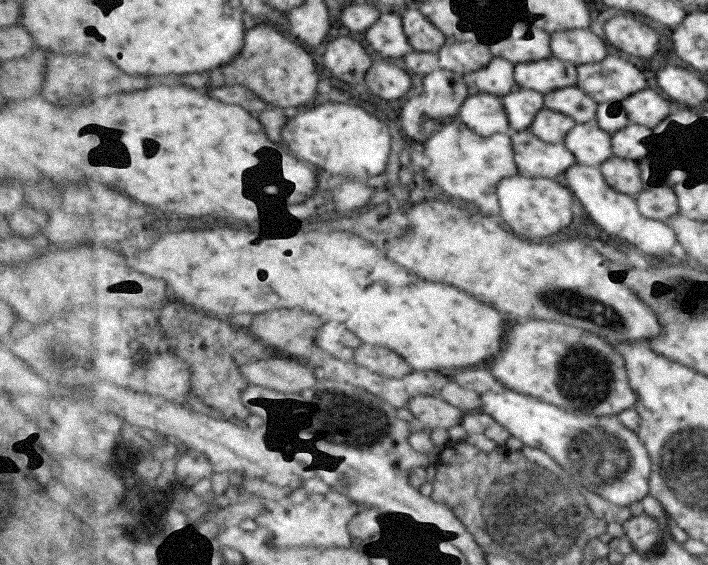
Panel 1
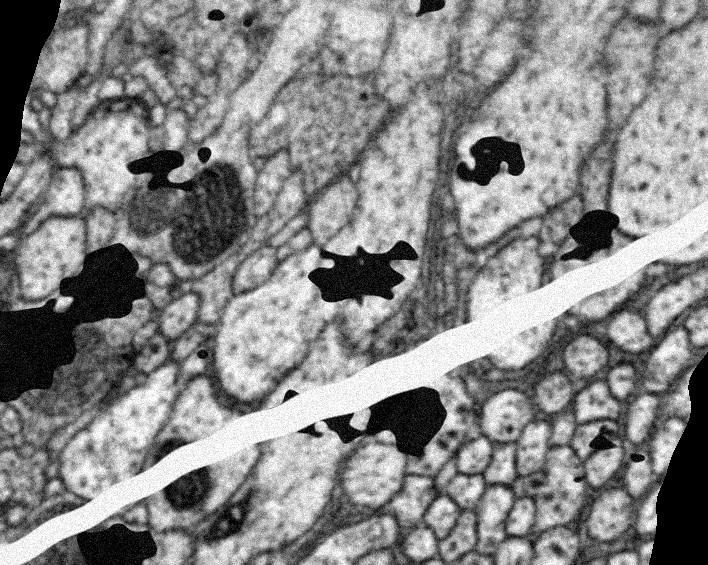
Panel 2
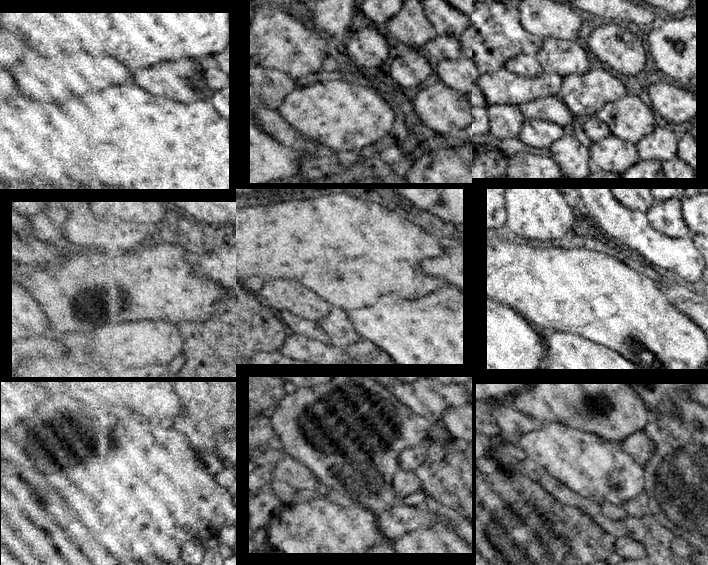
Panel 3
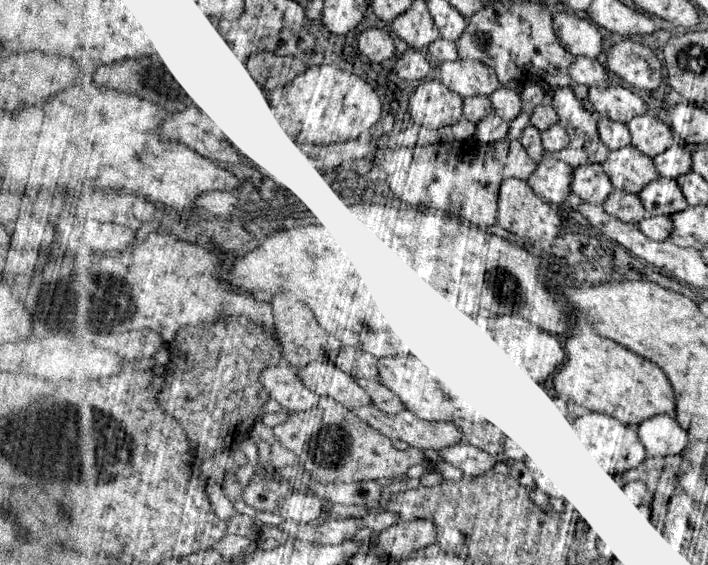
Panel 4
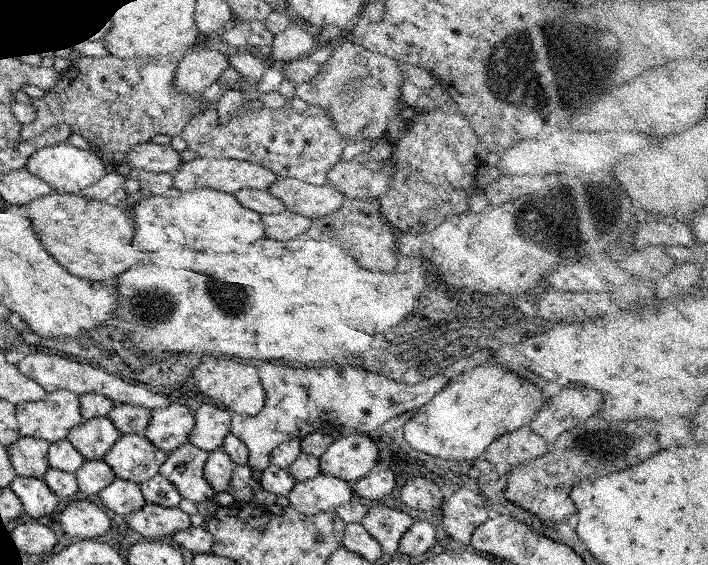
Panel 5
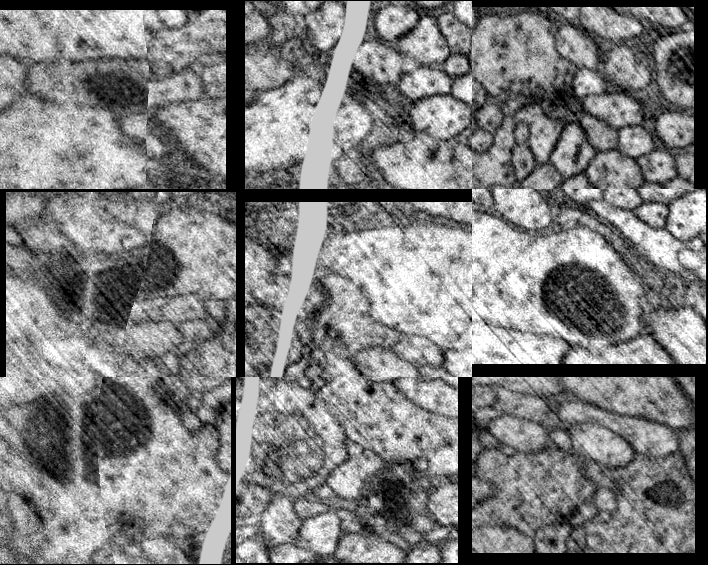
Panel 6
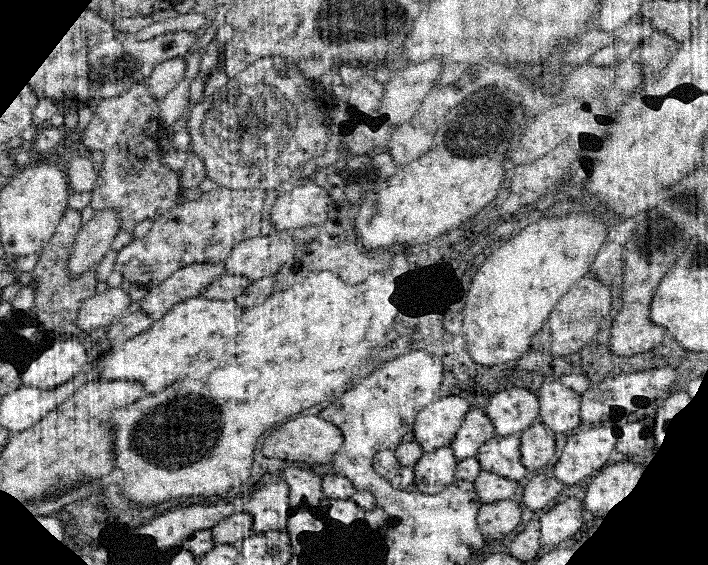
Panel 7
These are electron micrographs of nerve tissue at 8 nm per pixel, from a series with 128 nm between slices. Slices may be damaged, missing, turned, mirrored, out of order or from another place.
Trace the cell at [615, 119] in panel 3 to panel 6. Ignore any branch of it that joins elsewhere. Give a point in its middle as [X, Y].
[635, 140]

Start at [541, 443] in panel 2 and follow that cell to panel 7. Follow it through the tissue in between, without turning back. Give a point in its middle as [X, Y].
[434, 470]

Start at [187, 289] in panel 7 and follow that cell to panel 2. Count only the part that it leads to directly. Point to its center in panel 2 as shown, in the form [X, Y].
[212, 289]

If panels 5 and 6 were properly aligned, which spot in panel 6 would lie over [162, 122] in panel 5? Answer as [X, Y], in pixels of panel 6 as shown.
[486, 458]

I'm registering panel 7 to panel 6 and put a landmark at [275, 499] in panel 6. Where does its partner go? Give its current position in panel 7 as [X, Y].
[215, 83]

